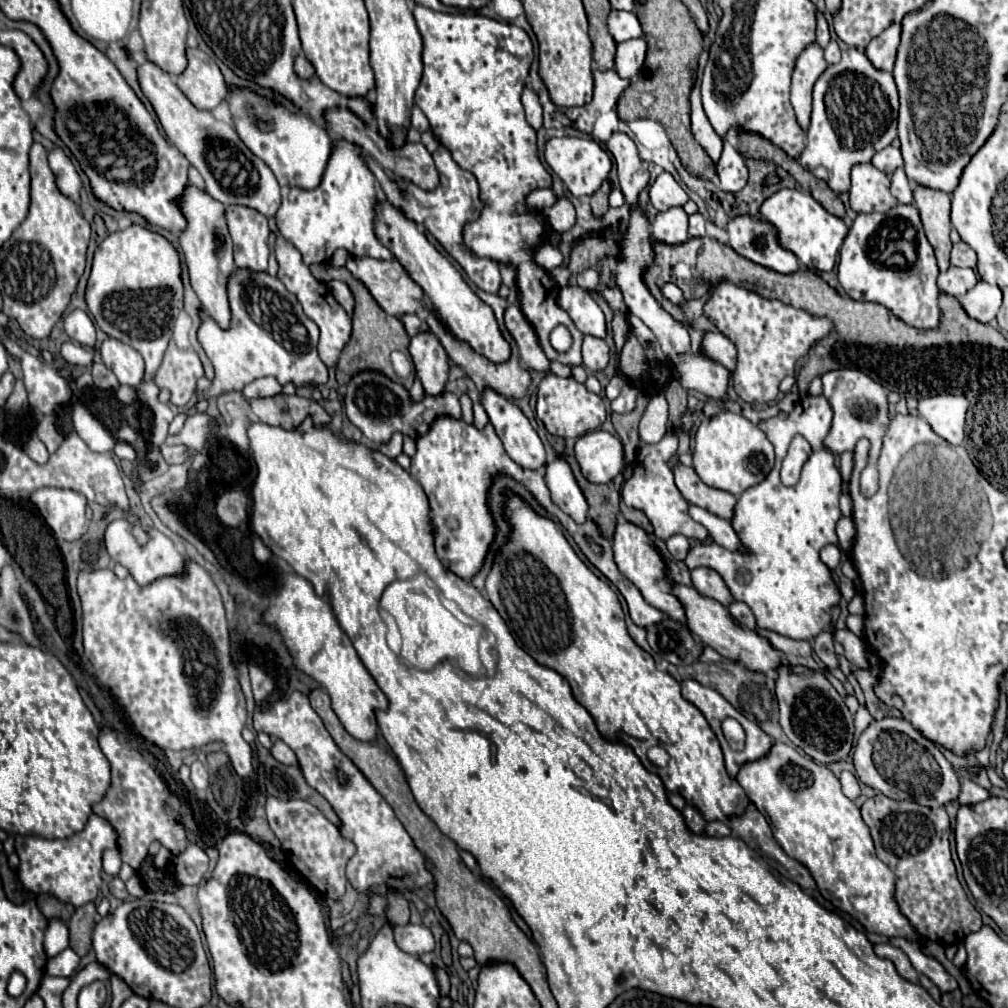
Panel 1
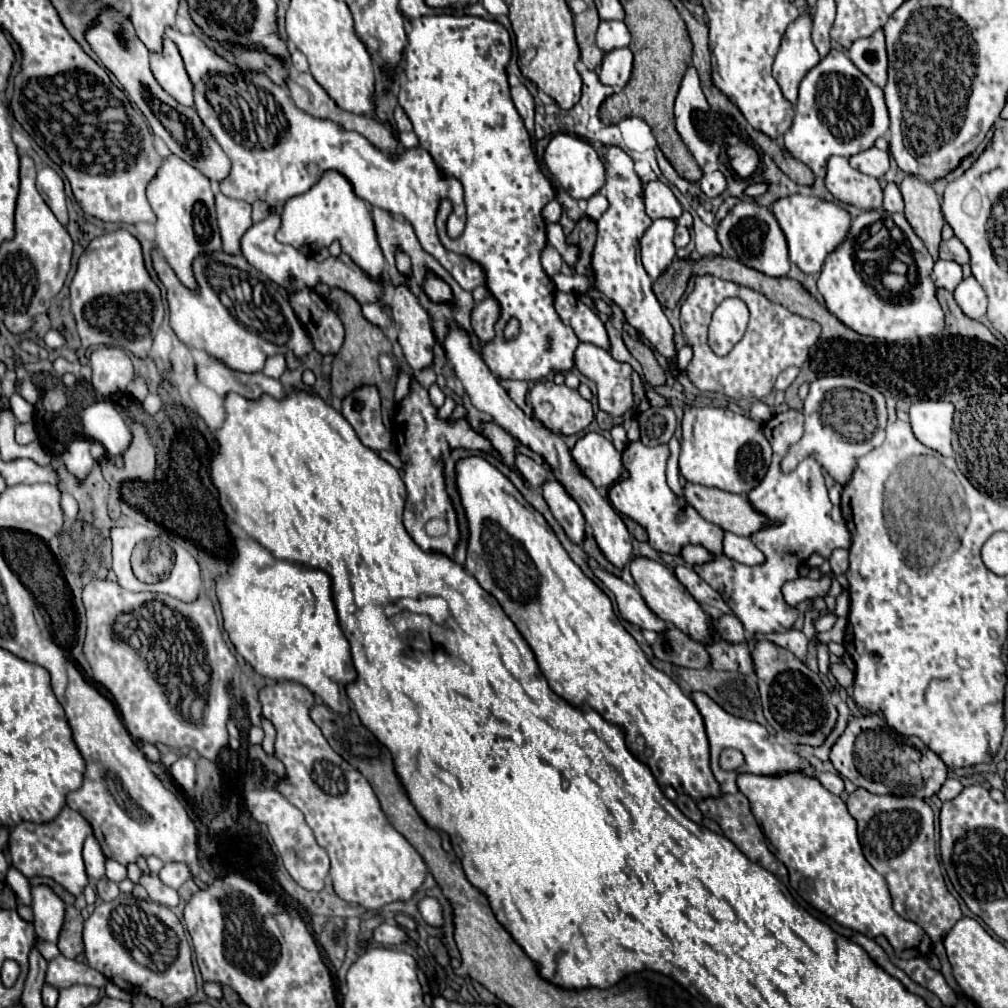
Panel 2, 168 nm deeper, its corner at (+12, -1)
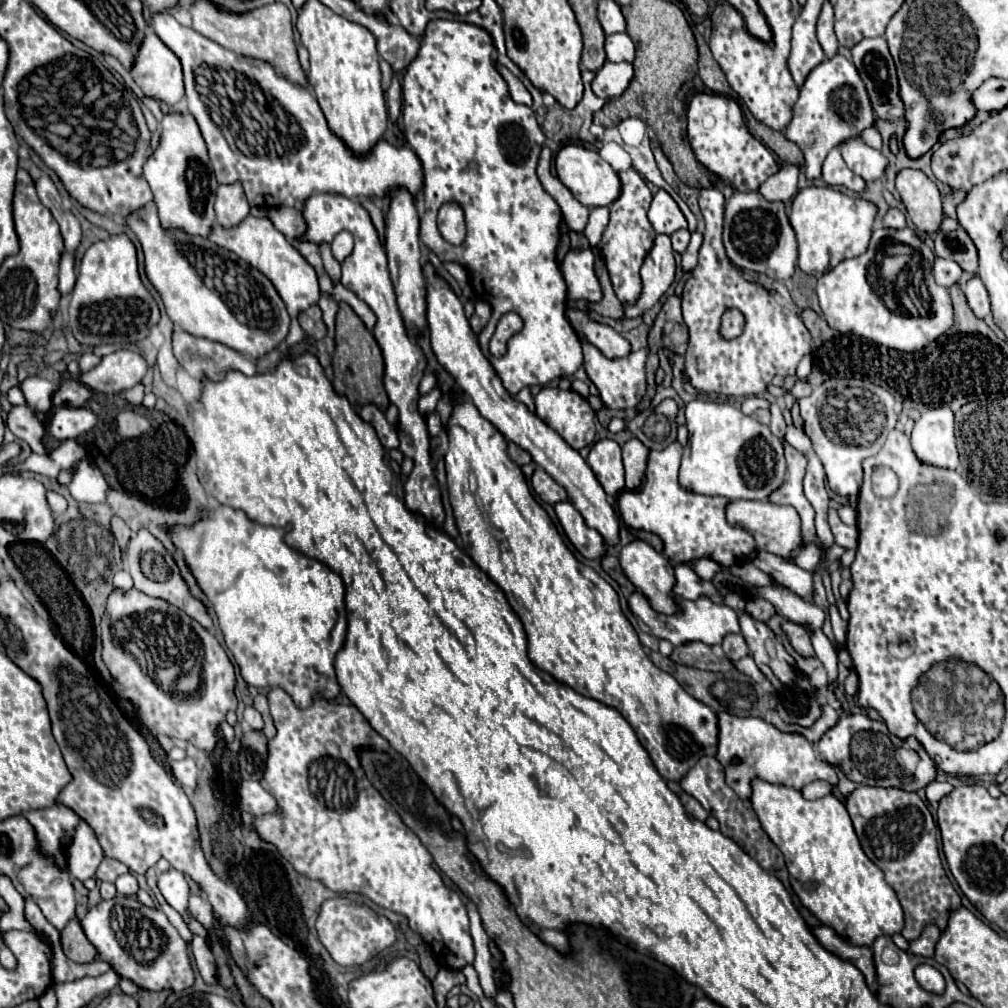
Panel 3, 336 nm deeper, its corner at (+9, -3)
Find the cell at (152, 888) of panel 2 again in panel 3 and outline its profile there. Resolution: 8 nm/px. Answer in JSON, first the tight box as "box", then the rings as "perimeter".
{"box":[192,937,216,983],"perimeter":[[[194,937],[194,941],[192,941],[192,953],[194,953],[198,971],[204,977],[204,981],[206,983],[216,983],[216,963],[214,963],[214,955],[212,955],[206,939]]]}

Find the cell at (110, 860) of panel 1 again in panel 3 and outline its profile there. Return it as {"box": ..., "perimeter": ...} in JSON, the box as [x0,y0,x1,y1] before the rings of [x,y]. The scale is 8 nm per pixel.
{"box":[62,821,104,881],"perimeter":[[[84,821],[76,825],[70,839],[62,845],[62,853],[66,855],[66,869],[80,881],[94,877],[100,861],[104,859],[104,851],[100,849],[96,835]]]}

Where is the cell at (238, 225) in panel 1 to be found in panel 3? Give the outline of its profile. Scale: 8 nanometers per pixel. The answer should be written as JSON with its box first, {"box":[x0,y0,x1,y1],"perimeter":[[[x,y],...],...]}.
{"box":[214,183,250,227],"perimeter":[[[240,183],[220,185],[218,193],[216,193],[214,211],[216,211],[216,221],[222,227],[238,225],[250,213],[250,205],[244,197],[242,185]]]}

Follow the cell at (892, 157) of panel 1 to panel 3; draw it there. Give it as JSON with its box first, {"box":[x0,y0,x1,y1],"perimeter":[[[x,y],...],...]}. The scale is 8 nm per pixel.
{"box":[840,137,888,181],"perimeter":[[[852,137],[848,141],[842,141],[840,151],[842,151],[846,165],[856,175],[860,175],[864,181],[874,181],[884,175],[884,169],[888,165],[886,157],[878,149],[868,147],[860,137]]]}

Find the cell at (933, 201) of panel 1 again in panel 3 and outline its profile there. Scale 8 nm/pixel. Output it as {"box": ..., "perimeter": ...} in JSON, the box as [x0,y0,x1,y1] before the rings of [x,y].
{"box":[896,169,942,233],"perimeter":[[[902,169],[896,175],[896,189],[914,221],[924,233],[934,233],[942,223],[942,199],[936,183],[920,169]]]}

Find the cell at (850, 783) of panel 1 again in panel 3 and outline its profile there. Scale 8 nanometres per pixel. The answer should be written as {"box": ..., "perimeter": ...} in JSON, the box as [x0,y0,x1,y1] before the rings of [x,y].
{"box":[800,781,832,799],"perimeter":[[[814,781],[814,783],[804,785],[804,789],[800,789],[800,793],[802,793],[806,799],[820,799],[820,797],[832,793],[832,785],[828,785],[826,781]]]}

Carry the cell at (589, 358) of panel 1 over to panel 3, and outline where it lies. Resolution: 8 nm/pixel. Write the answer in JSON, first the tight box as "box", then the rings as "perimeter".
{"box":[582,339,646,409],"perimeter":[[[582,339],[582,351],[584,351],[584,369],[590,377],[590,381],[598,387],[602,401],[610,409],[628,409],[636,407],[640,399],[646,393],[646,373],[644,373],[644,363],[646,363],[646,349],[632,351],[630,355],[622,359],[608,359],[604,357],[594,345],[590,345],[586,339]]]}

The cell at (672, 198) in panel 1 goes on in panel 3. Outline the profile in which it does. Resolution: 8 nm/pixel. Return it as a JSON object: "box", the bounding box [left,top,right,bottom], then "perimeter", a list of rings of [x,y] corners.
{"box":[648,189,686,235],"perimeter":[[[662,189],[654,195],[654,201],[648,211],[648,219],[650,219],[652,227],[656,229],[656,233],[662,233],[662,235],[672,235],[674,231],[686,227],[686,219],[682,215],[680,207]]]}

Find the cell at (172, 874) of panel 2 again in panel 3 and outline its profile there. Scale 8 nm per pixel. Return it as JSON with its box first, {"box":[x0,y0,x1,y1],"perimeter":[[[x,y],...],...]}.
{"box":[158,869,206,937],"perimeter":[[[170,869],[166,873],[160,873],[158,875],[158,889],[162,893],[162,897],[166,899],[166,903],[170,907],[174,907],[184,923],[188,925],[188,929],[192,931],[192,935],[200,935],[200,937],[206,937],[206,929],[192,917],[190,909],[188,909],[188,897],[190,897],[190,887],[186,883],[186,877],[184,873],[180,873],[178,869]]]}

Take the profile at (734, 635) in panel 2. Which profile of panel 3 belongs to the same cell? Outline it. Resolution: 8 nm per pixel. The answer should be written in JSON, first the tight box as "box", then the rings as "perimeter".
{"box":[722,633,750,661],"perimeter":[[[730,633],[730,635],[724,637],[724,641],[722,641],[722,651],[724,651],[724,655],[726,655],[730,661],[738,661],[738,659],[742,659],[742,657],[746,657],[746,655],[750,653],[744,637],[742,637],[742,635],[734,635],[734,633]]]}

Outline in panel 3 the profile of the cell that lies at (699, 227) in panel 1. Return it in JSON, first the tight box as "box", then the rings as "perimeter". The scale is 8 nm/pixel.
{"box":[670,229,690,253],"perimeter":[[[680,229],[680,231],[672,233],[670,239],[672,239],[672,249],[676,253],[684,253],[686,247],[688,247],[688,243],[690,243],[690,231],[688,229]]]}

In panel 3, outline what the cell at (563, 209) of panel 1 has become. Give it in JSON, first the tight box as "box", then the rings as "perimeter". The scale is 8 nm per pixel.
{"box":[562,248,602,301],"perimeter":[[[591,248],[580,251],[570,250],[564,263],[562,273],[568,285],[568,297],[570,299],[586,299],[586,301],[600,301],[602,299],[602,287],[594,271],[594,253],[592,253],[592,269],[590,267]]]}

